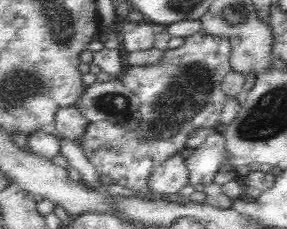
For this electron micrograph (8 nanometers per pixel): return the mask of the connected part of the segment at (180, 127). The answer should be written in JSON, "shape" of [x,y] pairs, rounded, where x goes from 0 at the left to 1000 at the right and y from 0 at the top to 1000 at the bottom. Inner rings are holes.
{"shape":[[[697,127],[690,140],[652,157],[634,201],[613,214],[578,214],[571,253],[551,279],[439,293],[415,349],[481,419],[491,537],[474,568],[456,572],[432,572],[418,550],[390,550],[383,528],[341,528],[334,541],[310,541],[296,590],[286,598],[282,642],[341,760],[369,760],[397,803],[474,834],[488,856],[526,838],[516,790],[533,742],[551,734],[578,690],[592,690],[599,672],[613,672],[645,646],[641,629],[676,568],[763,559],[770,489],[791,428],[770,389],[770,371],[787,323],[805,306],[805,236],[808,188],[794,157],[784,148],[753,157]]]}

